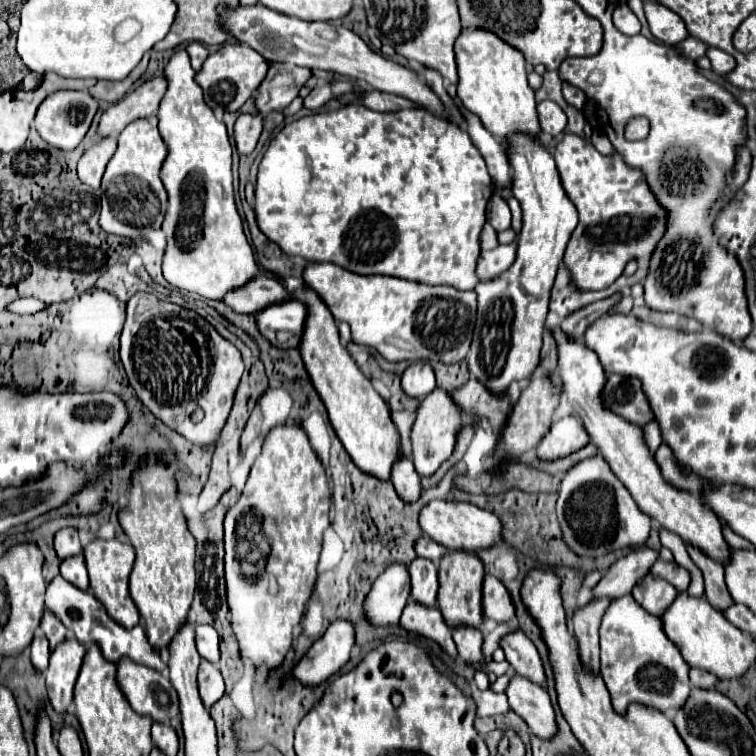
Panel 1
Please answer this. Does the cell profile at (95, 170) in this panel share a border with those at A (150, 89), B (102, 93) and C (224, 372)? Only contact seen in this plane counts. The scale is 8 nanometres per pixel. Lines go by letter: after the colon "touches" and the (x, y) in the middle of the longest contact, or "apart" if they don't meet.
A: touches (108, 137)
B: apart
C: apart

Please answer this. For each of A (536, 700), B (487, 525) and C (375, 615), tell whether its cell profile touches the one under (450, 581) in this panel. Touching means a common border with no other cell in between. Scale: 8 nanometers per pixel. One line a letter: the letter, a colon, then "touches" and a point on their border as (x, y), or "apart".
A: apart
B: touches (463, 549)
C: apart

